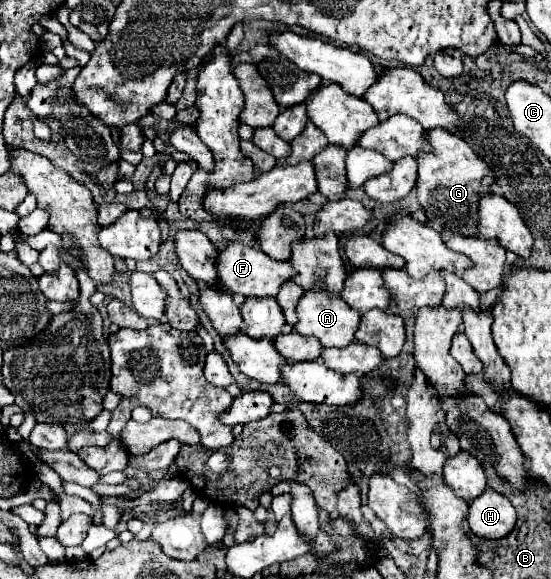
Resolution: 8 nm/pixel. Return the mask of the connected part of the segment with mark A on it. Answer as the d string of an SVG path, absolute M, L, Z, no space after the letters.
M321 286L303 294L297 306L297 316L299 316L299 322L295 330L303 336L315 336L325 348L349 346L355 340L353 334L357 330L357 322L361 322L361 314L357 310L351 310L343 298L331 298Z

